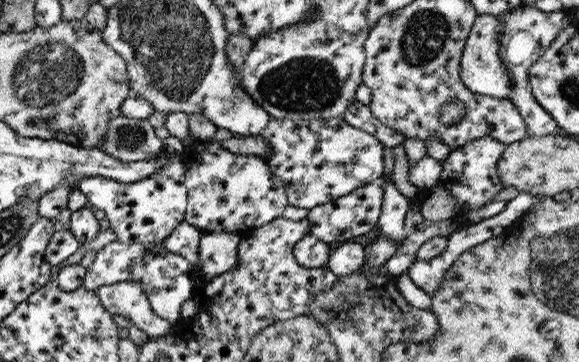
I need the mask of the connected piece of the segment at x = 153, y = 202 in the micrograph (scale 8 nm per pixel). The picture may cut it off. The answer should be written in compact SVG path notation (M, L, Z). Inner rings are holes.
M170 155L169 162L160 170L149 174L142 180L136 182L116 182L111 178L104 178L96 175L82 177L76 186L58 186L56 190L46 192L37 203L39 216L54 219L58 216L61 208L65 208L66 199L72 191L78 191L84 195L87 206L92 210L103 210L105 218L108 219L108 229L115 232L115 240L123 243L161 243L167 234L170 234L177 224L183 221L183 214L186 206L186 188L182 182L184 178L183 164L180 155Z

